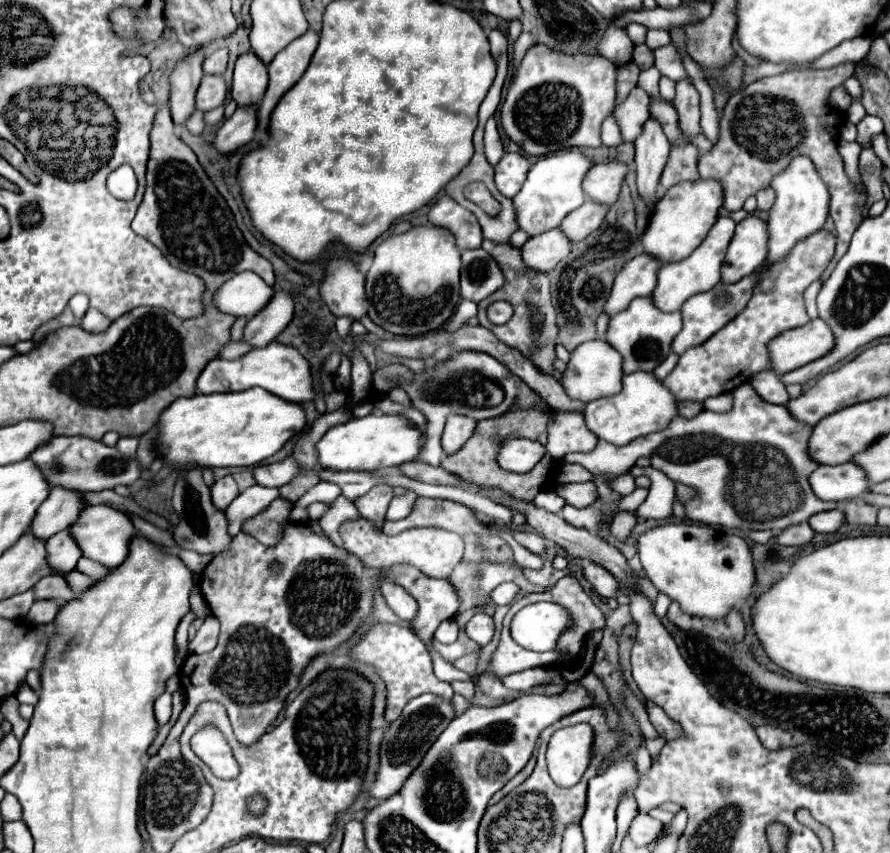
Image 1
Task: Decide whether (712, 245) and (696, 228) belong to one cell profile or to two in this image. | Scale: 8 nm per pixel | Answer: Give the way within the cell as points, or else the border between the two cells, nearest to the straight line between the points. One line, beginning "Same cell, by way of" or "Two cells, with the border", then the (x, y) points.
Two cells, with the border (663, 264), (680, 261), (680, 259), (685, 259), (688, 255), (691, 255), (694, 249), (697, 249), (708, 236), (710, 229), (716, 224), (719, 217)

